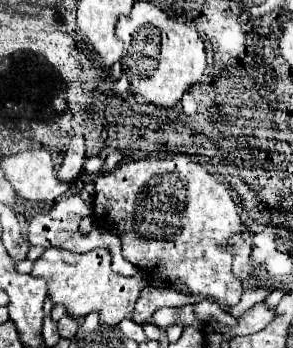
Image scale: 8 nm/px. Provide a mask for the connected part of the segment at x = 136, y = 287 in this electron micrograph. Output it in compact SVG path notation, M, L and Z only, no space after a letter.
M103 247L89 253L47 249L35 261L31 275L43 277L47 281L53 303L65 305L67 315L81 319L91 311L99 311L103 325L117 325L123 319L131 319L135 301L139 299L139 293L147 287L147 277L143 273L135 273L131 277L115 273L111 269L111 253Z

